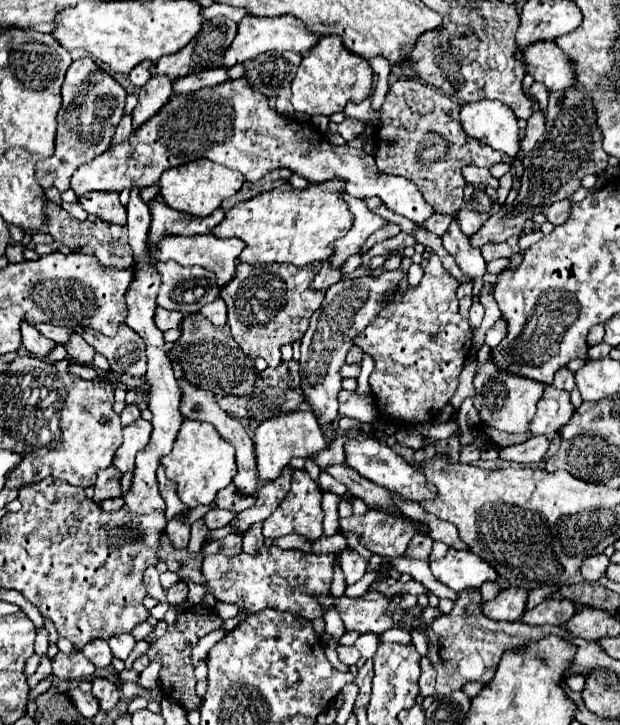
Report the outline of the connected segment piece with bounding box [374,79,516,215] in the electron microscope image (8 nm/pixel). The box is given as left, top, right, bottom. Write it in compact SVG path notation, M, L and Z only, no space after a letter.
M398 79L390 85L386 99L380 107L380 127L376 129L376 165L382 173L402 175L418 185L422 195L436 213L456 215L462 205L462 193L466 179L462 167L476 165L490 169L496 163L512 165L514 157L504 157L496 149L472 141L460 125L460 103L442 95L414 79Z

